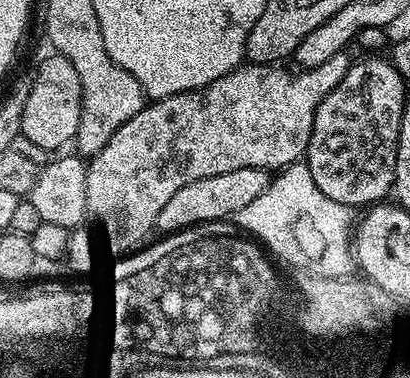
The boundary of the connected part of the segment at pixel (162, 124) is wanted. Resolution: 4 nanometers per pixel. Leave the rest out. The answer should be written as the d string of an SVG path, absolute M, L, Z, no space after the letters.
M346 53L335 54L317 68L295 72L299 74L290 74L279 64L244 64L200 90L148 101L137 116L125 120L125 124L113 132L105 148L90 155L83 220L67 235L68 268L75 274L87 274L102 258L115 260L142 247L148 241L147 233L156 229L161 208L165 208L185 184L193 184L193 180L221 176L221 172L237 172L237 168L278 172L300 161L307 152L317 108L329 92L341 84L345 72L349 72L352 59L347 57Z

